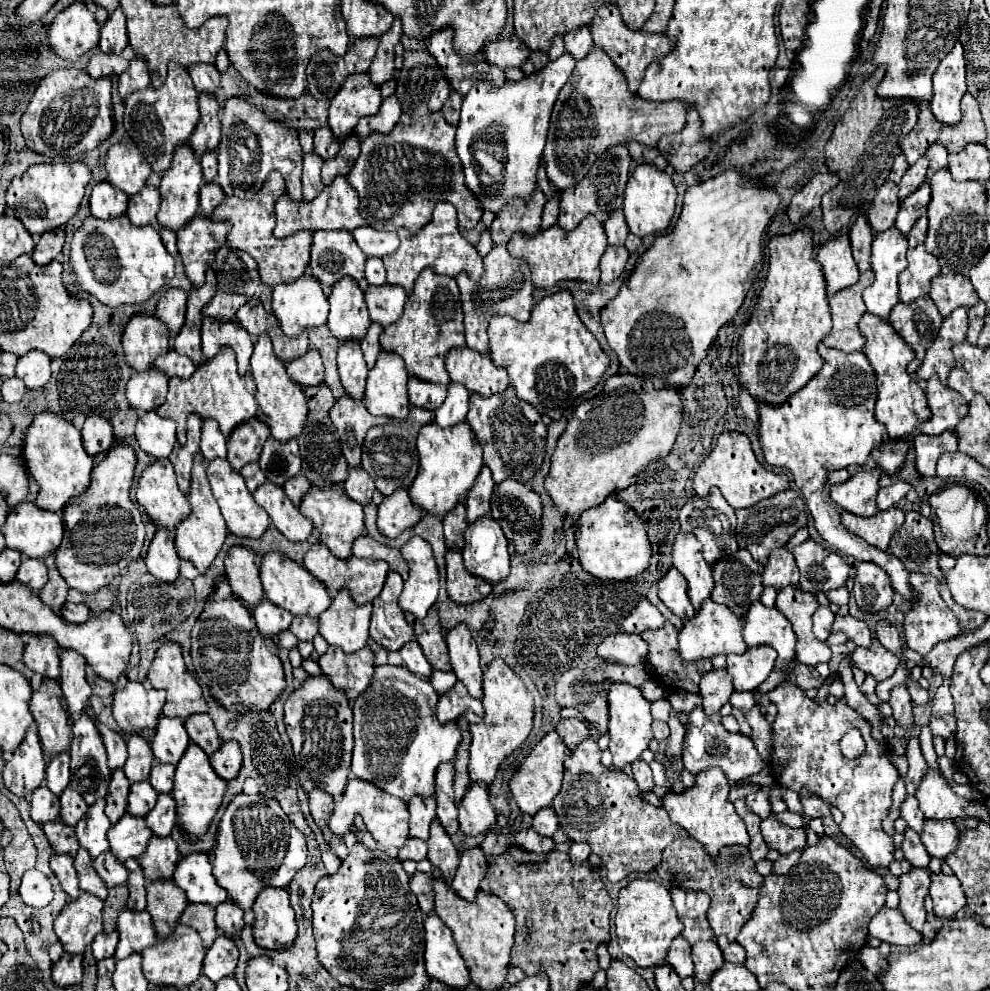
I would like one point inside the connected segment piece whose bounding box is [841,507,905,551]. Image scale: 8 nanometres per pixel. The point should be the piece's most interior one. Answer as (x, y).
(877, 531)

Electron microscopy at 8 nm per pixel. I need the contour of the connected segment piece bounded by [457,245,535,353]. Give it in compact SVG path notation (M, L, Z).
M495 245L489 255L483 259L485 273L479 281L479 285L473 287L473 281L465 277L457 277L457 285L461 291L461 305L465 313L465 339L467 347L479 351L479 353L489 353L489 337L487 337L487 327L489 319L495 315L509 315L517 319L519 323L525 323L531 315L533 309L533 283L529 281L529 267L525 261L517 261L509 255L505 245Z

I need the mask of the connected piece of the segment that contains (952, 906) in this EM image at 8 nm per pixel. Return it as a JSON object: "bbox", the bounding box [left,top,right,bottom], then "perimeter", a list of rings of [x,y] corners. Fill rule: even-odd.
{"bbox":[931,875,967,917],"perimeter":[[[931,875],[931,901],[933,901],[933,911],[937,917],[955,917],[957,911],[961,911],[967,905],[963,887],[955,875]]]}

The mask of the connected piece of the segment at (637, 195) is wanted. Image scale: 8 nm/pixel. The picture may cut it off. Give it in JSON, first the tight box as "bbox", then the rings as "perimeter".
{"bbox":[623,165,677,237],"perimeter":[[[653,165],[633,167],[625,187],[625,201],[623,201],[623,215],[629,233],[637,237],[663,233],[671,225],[671,219],[675,215],[675,199],[677,199],[677,191],[673,179],[665,171],[657,171]]]}

